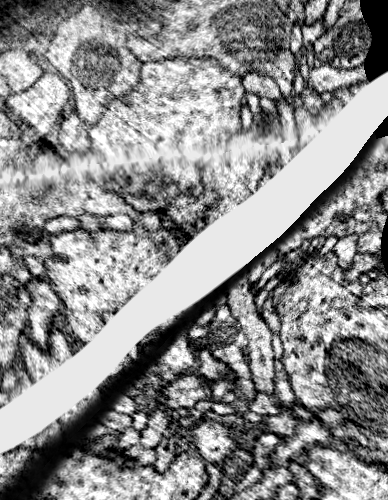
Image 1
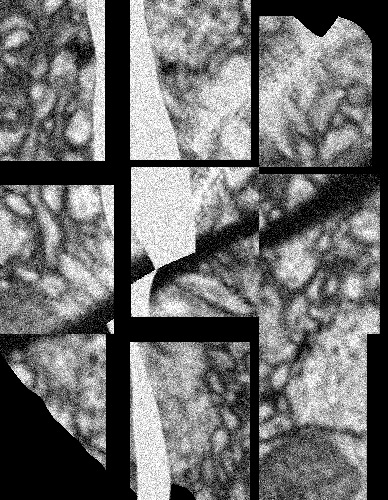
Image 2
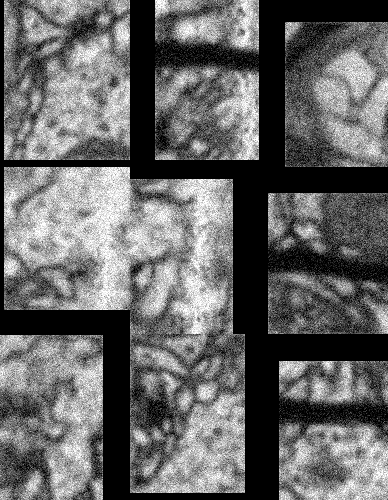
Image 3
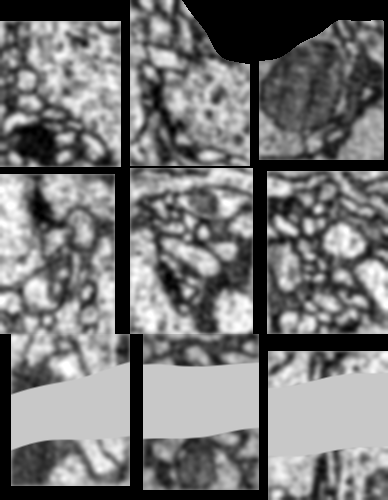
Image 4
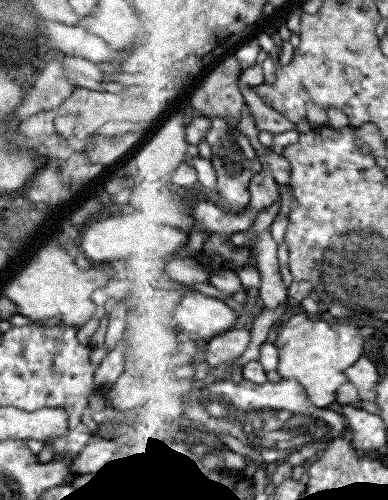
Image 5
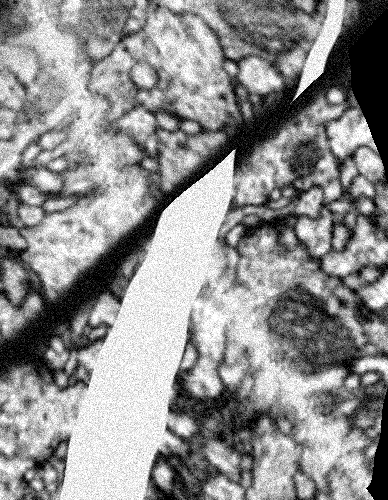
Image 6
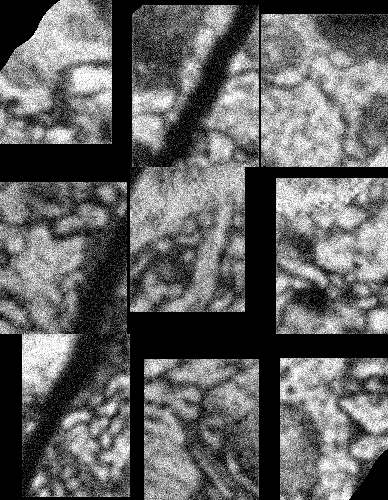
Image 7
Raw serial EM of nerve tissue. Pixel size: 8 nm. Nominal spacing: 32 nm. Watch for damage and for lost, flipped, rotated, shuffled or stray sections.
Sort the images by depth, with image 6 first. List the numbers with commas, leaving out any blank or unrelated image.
6, 7, 1, 4, 3, 2, 5

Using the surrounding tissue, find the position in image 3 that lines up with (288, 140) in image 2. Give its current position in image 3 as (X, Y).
(339, 382)

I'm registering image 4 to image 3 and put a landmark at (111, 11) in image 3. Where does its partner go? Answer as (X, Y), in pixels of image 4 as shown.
(140, 62)

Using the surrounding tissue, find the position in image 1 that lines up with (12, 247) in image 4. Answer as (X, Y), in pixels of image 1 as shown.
(142, 143)

